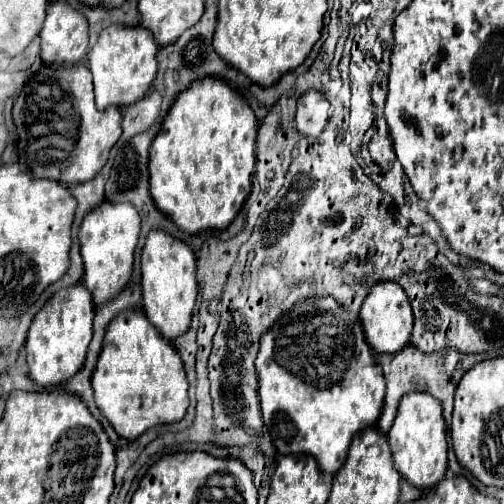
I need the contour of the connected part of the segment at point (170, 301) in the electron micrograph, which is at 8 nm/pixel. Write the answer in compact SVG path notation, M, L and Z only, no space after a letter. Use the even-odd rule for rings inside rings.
M154 229L148 235L140 255L142 303L148 321L168 341L180 337L190 327L192 309L198 297L198 283L196 283L194 269L196 269L196 255L184 241L172 237L162 229Z

